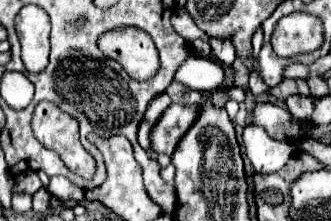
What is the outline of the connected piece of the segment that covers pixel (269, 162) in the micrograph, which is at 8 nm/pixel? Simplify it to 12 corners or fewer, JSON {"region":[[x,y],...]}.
{"region":[[244,128],[246,156],[258,174],[280,170],[296,152],[264,128]]}

